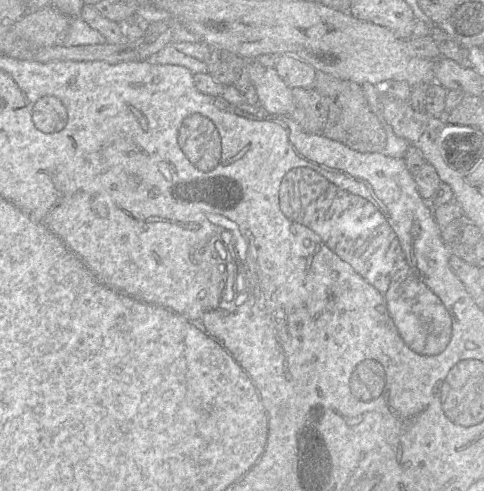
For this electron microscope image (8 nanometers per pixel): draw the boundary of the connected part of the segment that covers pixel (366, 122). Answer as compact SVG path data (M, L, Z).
M316 71L314 89L328 108L328 118L321 134L358 152L382 153L385 150L386 133L377 116L370 110L359 84Z

